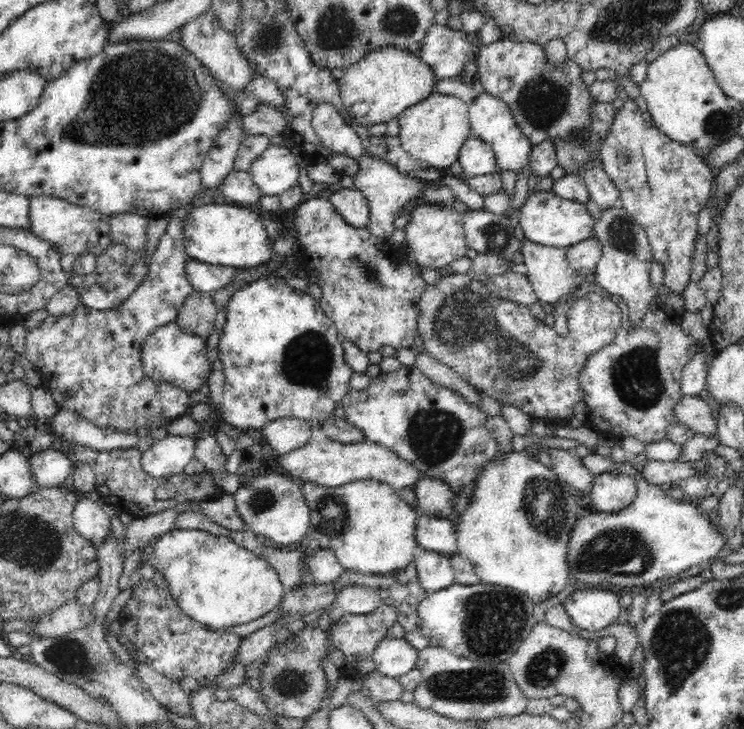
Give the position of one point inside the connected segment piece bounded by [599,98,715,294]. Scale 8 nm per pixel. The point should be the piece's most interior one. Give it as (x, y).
(663, 185)

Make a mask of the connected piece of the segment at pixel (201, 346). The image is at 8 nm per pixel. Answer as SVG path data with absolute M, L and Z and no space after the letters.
M176 322L158 327L144 341L140 353L142 372L154 382L169 382L186 392L198 391L212 374L204 337L180 329Z

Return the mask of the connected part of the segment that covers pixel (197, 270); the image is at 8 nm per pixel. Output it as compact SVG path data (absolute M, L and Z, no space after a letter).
M192 257L187 258L185 271L193 290L205 293L224 288L236 274L234 267L211 265Z

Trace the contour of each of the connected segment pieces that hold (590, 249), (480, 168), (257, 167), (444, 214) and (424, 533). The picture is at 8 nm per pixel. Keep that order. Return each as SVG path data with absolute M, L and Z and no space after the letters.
M594 236L566 248L570 268L578 275L591 278L595 274L597 262L602 256L602 247Z
M470 136L460 149L458 161L465 178L499 172L492 147L483 140Z
M270 145L247 170L262 195L278 196L298 182L298 163L288 146Z
M427 203L420 206L411 205L409 210L411 211L410 220L403 228L406 233L404 246L419 266L440 270L466 254L468 246L463 229L463 215L452 205L440 207Z
M421 514L416 521L417 544L426 551L433 551L449 557L456 555L455 525L447 518Z

